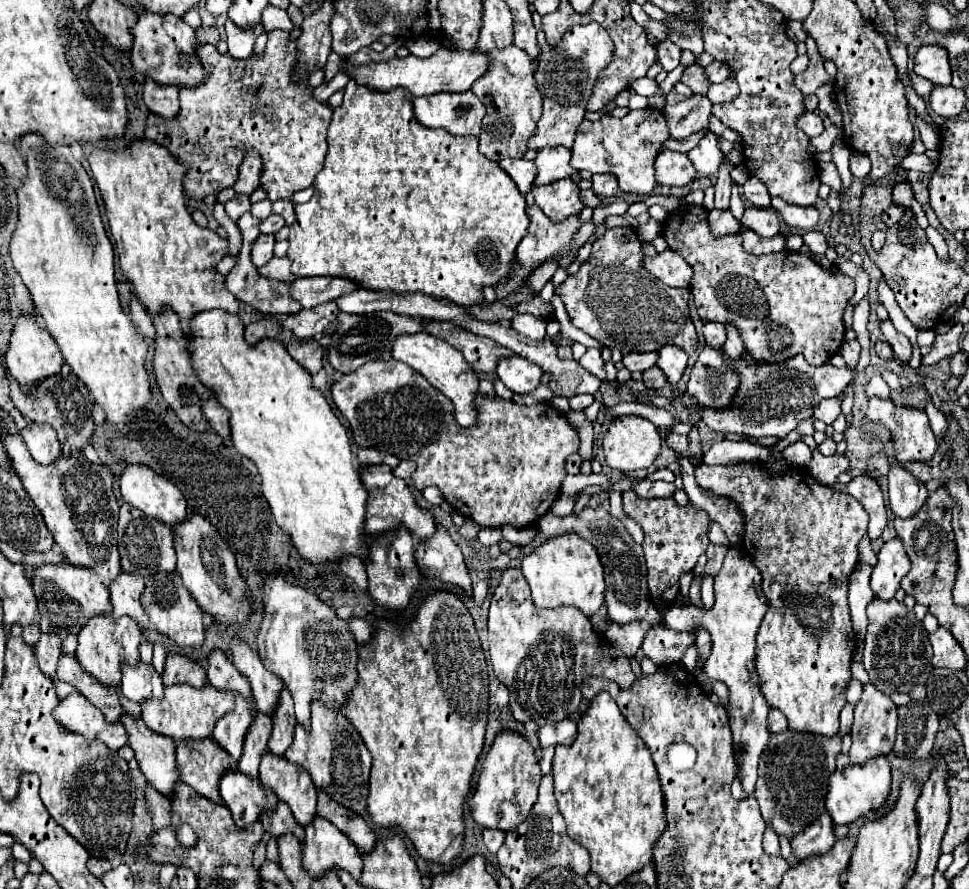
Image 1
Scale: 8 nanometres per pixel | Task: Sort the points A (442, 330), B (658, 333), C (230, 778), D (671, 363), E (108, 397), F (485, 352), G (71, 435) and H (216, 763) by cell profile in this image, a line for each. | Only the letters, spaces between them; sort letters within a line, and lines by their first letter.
A F
B
C
D
E
G
H

